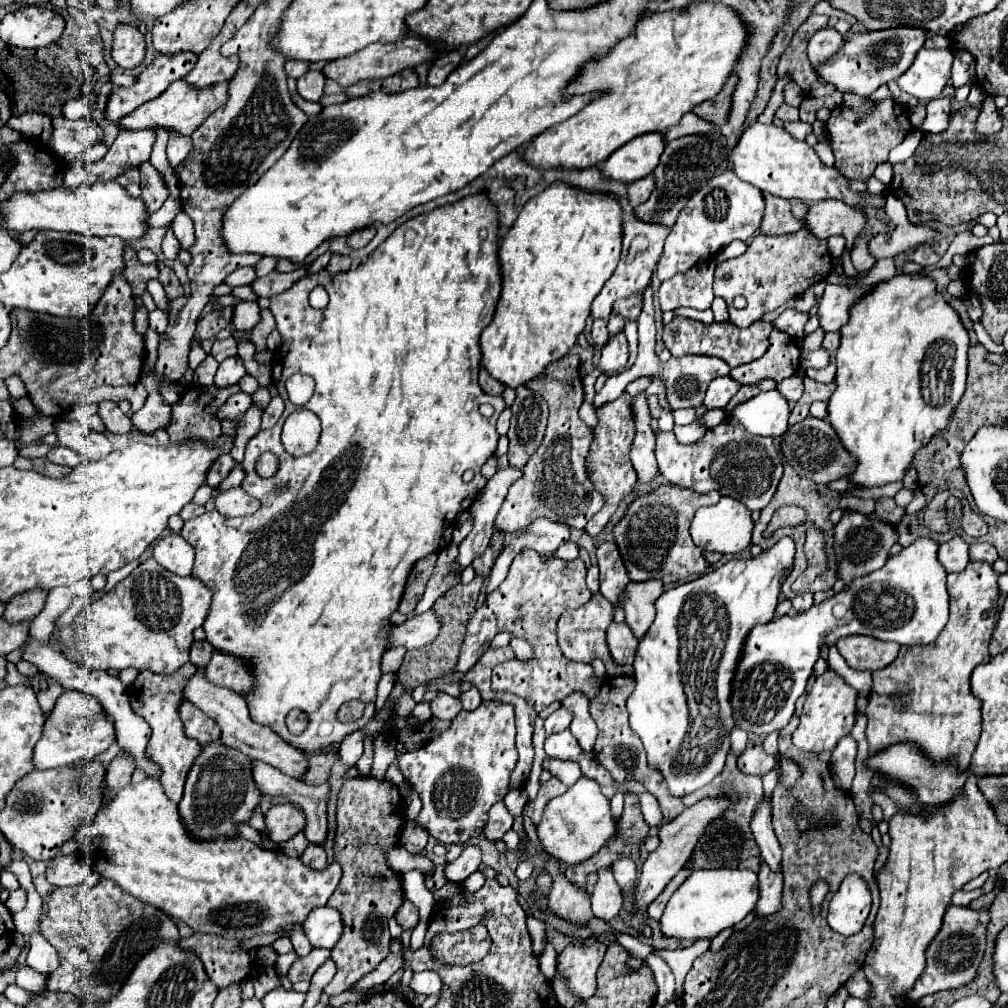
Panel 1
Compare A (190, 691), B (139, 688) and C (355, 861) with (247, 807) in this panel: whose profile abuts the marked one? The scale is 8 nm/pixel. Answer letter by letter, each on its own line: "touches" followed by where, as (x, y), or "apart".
A: touches (235, 750)
B: touches (188, 773)
C: apart

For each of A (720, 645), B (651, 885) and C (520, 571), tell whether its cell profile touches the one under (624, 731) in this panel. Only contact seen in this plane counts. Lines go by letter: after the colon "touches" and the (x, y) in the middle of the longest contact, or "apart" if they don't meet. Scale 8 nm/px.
A: touches (627, 712)
B: touches (676, 816)
C: touches (597, 691)

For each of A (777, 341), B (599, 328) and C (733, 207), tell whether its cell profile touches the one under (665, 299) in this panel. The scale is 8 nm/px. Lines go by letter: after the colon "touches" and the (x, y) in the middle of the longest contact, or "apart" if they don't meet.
A: apart
B: apart
C: touches (680, 273)

